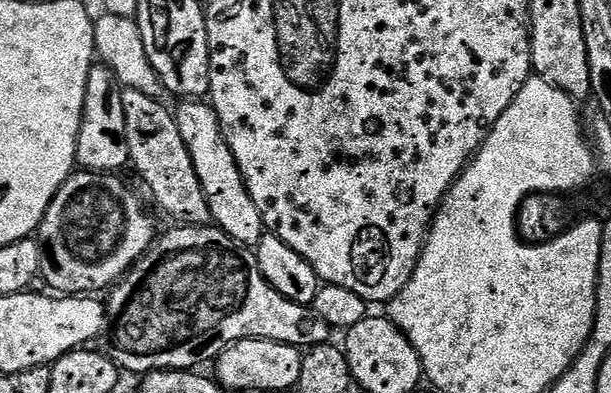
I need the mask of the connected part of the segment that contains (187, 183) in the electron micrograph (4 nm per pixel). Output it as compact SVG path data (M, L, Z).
M127 89L126 92L124 92L123 106L125 107L125 131L127 132L127 146L129 147L129 155L131 156L130 164L132 166L135 165L136 171L143 176L143 181L149 188L151 188L151 193L155 196L156 203L159 204L169 216L176 217L176 222L185 225L197 225L200 227L210 226L212 224L211 212L209 211L209 203L205 203L205 191L201 191L201 179L197 179L197 171L193 167L193 159L185 147L185 139L181 139L181 131L177 131L174 112L172 112L170 108L167 110L161 102L162 100L160 100L159 97L150 97L136 89Z

